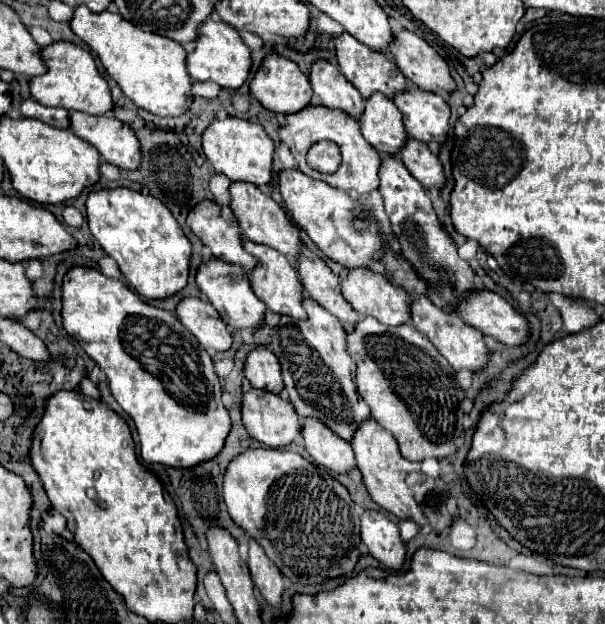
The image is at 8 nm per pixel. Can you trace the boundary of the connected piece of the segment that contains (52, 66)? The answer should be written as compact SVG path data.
M58 41L42 49L44 63L48 65L48 73L42 77L32 77L30 81L30 91L32 97L38 103L44 103L46 107L64 107L68 111L82 111L88 115L106 115L112 111L114 101L110 87L102 73L98 71L98 65L90 51L68 43L68 41Z

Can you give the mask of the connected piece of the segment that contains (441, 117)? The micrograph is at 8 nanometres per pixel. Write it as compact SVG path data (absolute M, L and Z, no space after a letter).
M412 87L406 93L396 93L394 95L394 103L396 107L402 111L404 115L404 125L408 131L408 137L418 139L422 143L436 143L436 145L444 145L448 141L448 133L450 133L450 107L444 101L442 95L438 93L430 93L430 91L422 91L418 87Z

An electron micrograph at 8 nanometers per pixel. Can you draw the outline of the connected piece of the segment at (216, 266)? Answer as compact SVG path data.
M212 259L212 261L206 261L204 265L200 265L196 283L198 283L202 295L208 297L208 301L214 305L214 309L220 313L220 317L224 319L226 325L236 327L236 329L246 329L246 327L260 329L264 325L266 305L254 295L254 291L250 287L250 273L244 267L230 265L220 259Z

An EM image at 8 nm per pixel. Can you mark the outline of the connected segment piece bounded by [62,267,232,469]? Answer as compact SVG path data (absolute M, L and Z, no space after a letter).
M74 267L62 283L62 319L64 329L106 373L110 391L120 407L132 417L138 437L140 455L146 463L190 469L214 459L232 429L230 415L222 403L222 383L214 371L210 353L196 343L196 337L172 315L140 299L122 281L108 279L96 269Z

